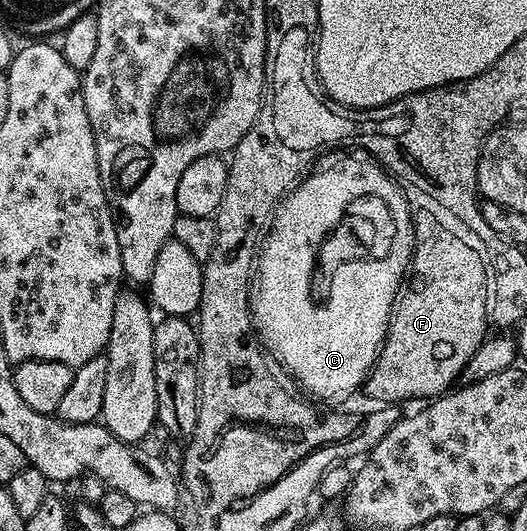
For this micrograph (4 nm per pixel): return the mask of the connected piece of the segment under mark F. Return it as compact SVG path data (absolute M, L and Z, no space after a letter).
M418 208L414 213L414 248L410 262L410 272L407 274L406 280L401 284L400 290L396 293L396 298L392 304L392 318L388 320L388 333L384 337L384 343L380 347L376 363L372 367L372 372L368 374L368 380L366 382L366 390L368 389L369 395L376 400L376 403L401 403L400 401L408 401L411 397L432 399L449 392L453 388L454 382L459 378L462 367L466 367L470 355L474 355L474 351L478 351L478 347L486 340L484 328L489 328L490 322L488 320L488 312L486 311L485 254L463 232L460 232L461 234L455 233L447 225L449 222L439 212L436 213L431 213L428 209L419 210Z

